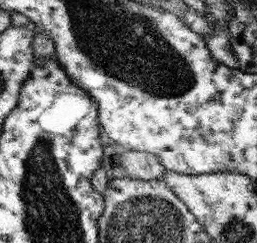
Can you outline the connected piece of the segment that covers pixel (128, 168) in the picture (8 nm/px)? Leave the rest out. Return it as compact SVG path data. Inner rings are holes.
M122 152L121 165L131 179L160 179L166 173L157 155L145 152Z

